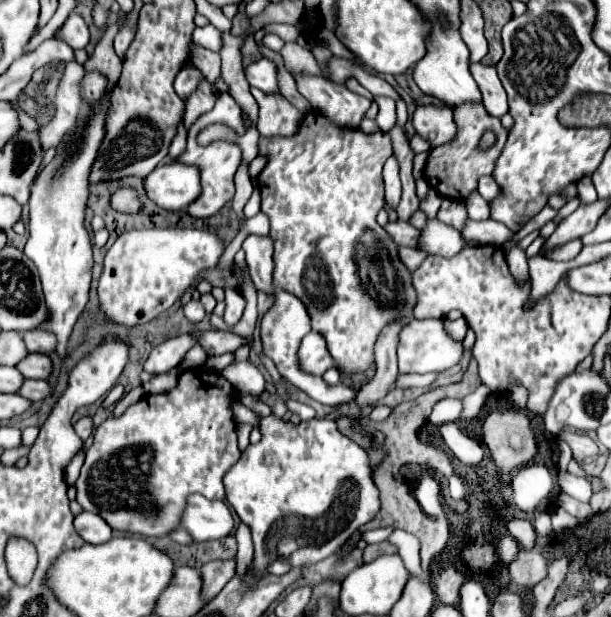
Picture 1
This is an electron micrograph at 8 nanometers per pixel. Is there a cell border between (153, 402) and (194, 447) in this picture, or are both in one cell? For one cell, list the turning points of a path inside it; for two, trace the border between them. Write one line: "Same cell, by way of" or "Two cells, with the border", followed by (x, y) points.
Same cell, by way of (180, 453)

